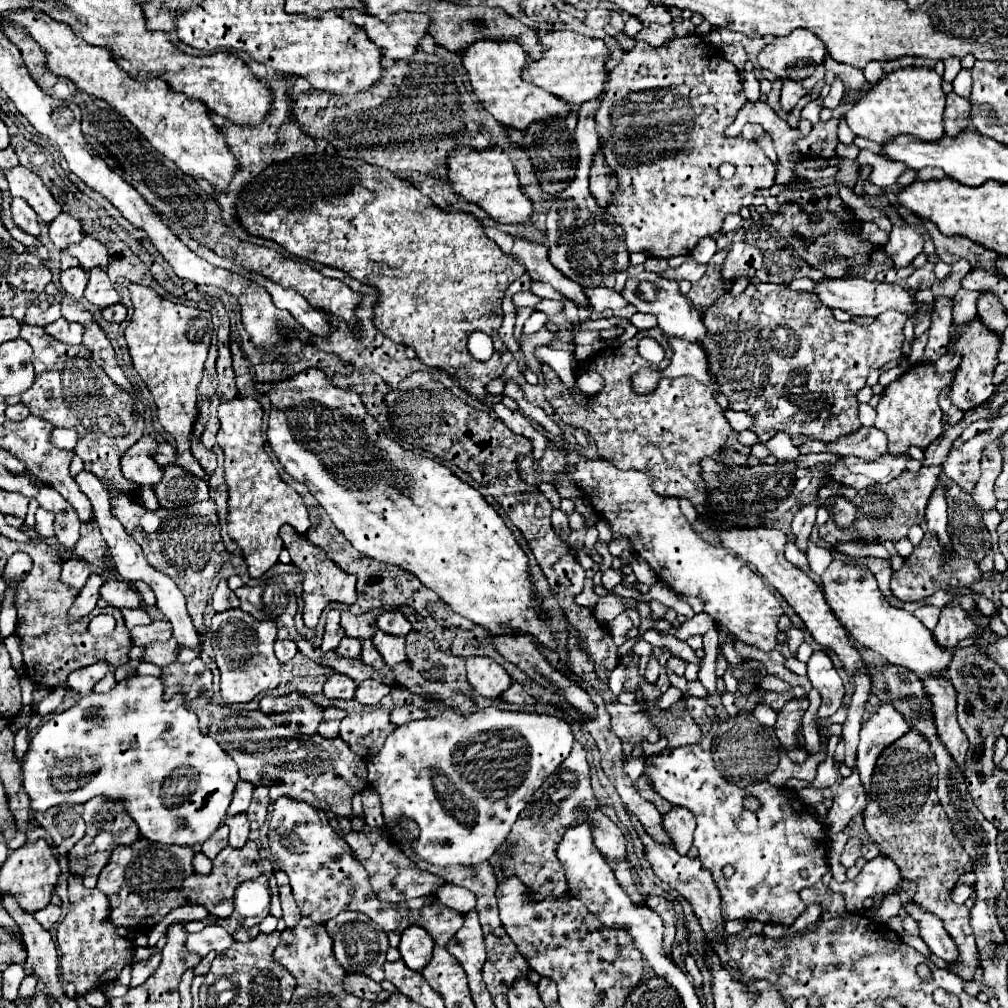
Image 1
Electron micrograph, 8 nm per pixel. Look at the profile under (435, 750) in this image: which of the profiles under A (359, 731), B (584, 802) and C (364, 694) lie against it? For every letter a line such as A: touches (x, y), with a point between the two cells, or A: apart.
A: touches (383, 744)
B: touches (531, 798)
C: apart

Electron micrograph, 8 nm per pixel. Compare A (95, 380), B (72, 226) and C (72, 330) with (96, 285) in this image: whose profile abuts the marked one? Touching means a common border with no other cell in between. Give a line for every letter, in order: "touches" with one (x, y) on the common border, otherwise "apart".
A: apart
B: apart
C: apart

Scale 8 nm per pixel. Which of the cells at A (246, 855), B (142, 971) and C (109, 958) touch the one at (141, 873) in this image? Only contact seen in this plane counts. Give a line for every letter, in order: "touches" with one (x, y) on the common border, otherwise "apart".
A: touches (182, 885)
B: apart
C: touches (107, 899)

